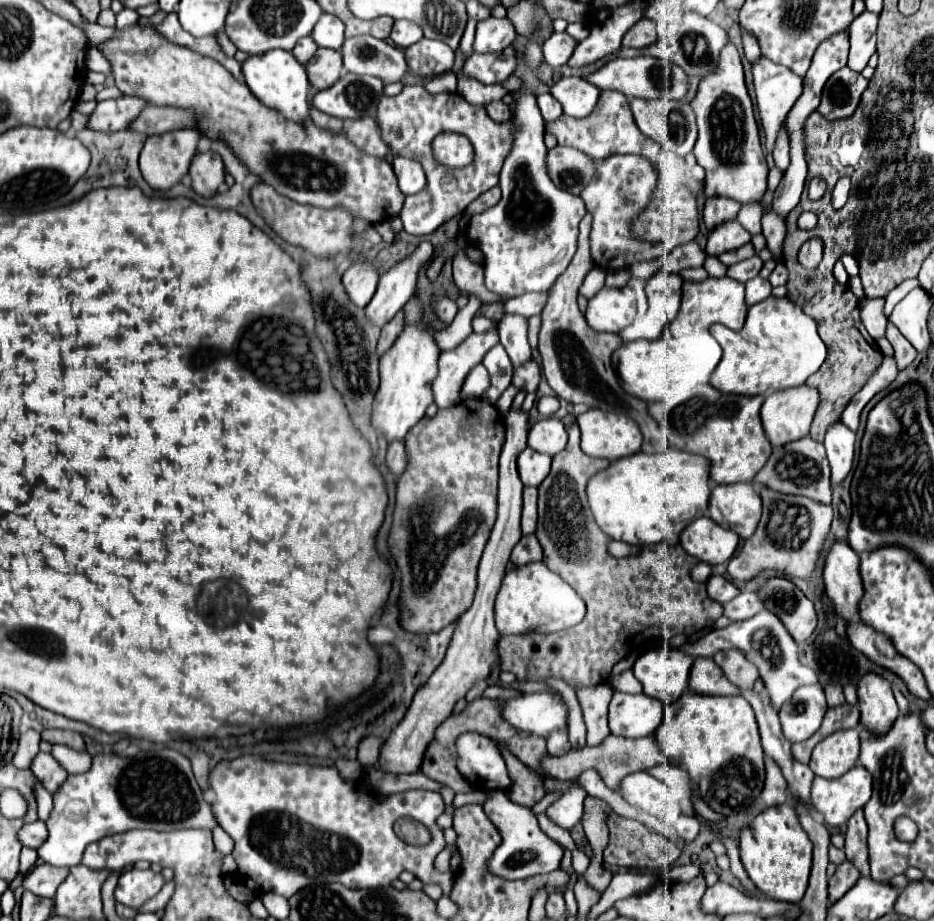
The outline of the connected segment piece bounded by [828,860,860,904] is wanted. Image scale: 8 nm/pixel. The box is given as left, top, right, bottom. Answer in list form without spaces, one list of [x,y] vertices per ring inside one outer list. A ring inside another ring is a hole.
[[[842,862],[838,868],[836,868],[836,874],[830,878],[828,882],[828,896],[830,896],[830,904],[838,902],[854,884],[856,880],[860,878],[860,872],[852,866],[852,862]]]

